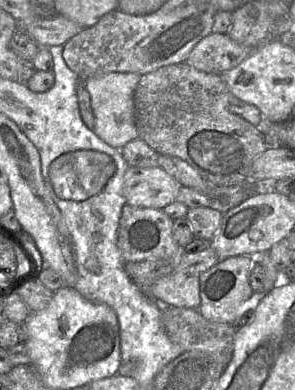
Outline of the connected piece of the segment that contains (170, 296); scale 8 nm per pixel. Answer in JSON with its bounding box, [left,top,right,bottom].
[151,272,201,309]

